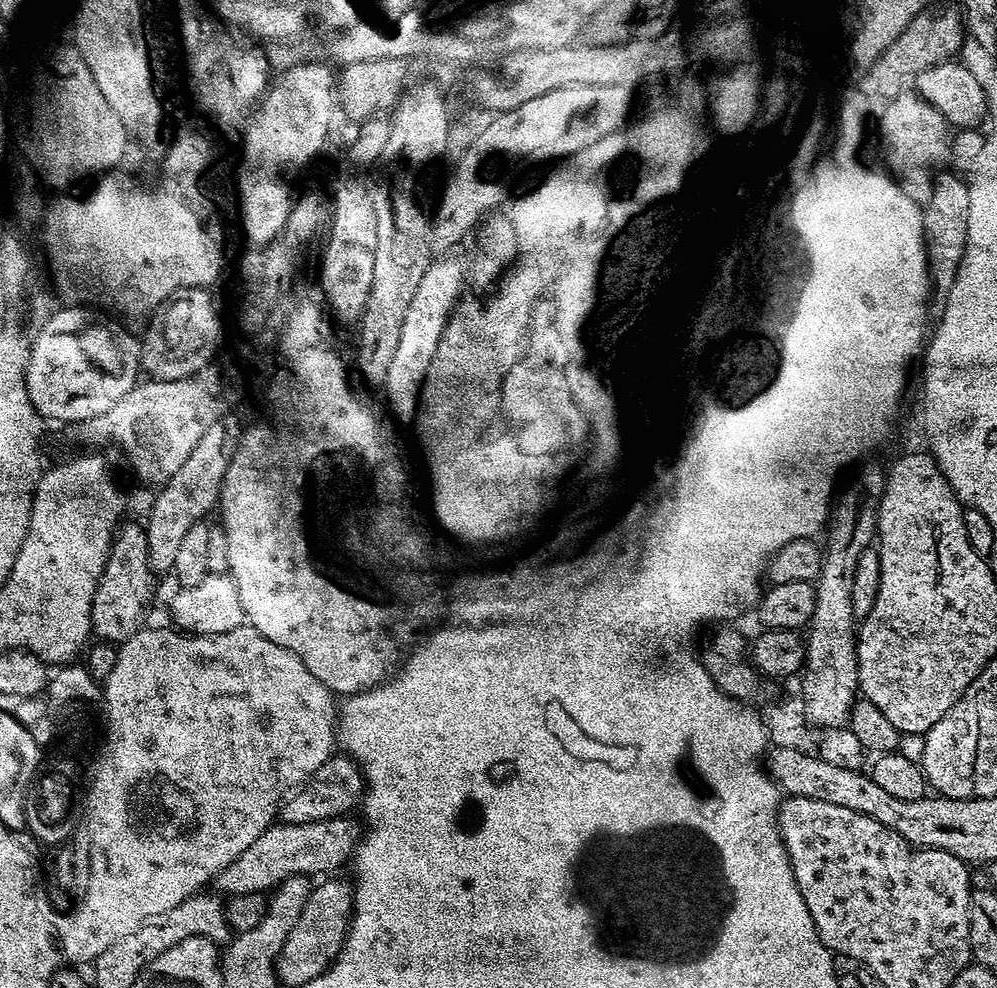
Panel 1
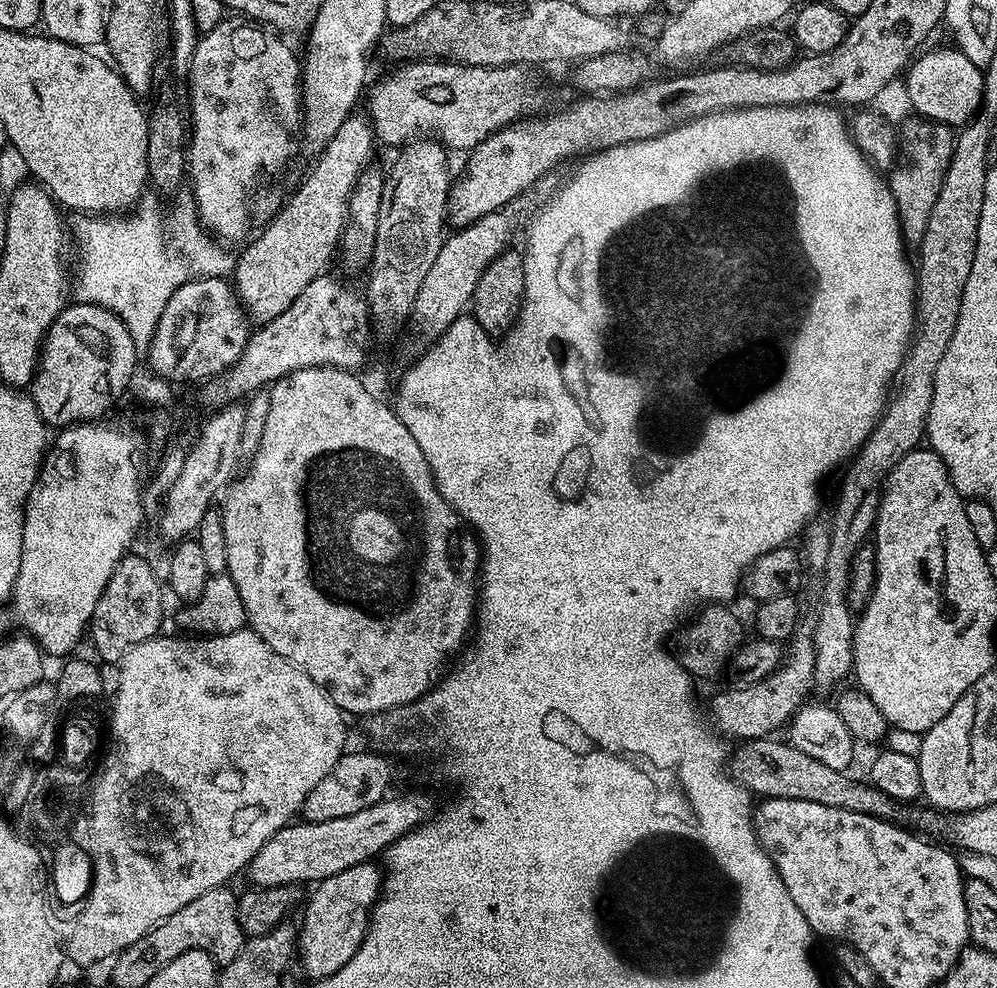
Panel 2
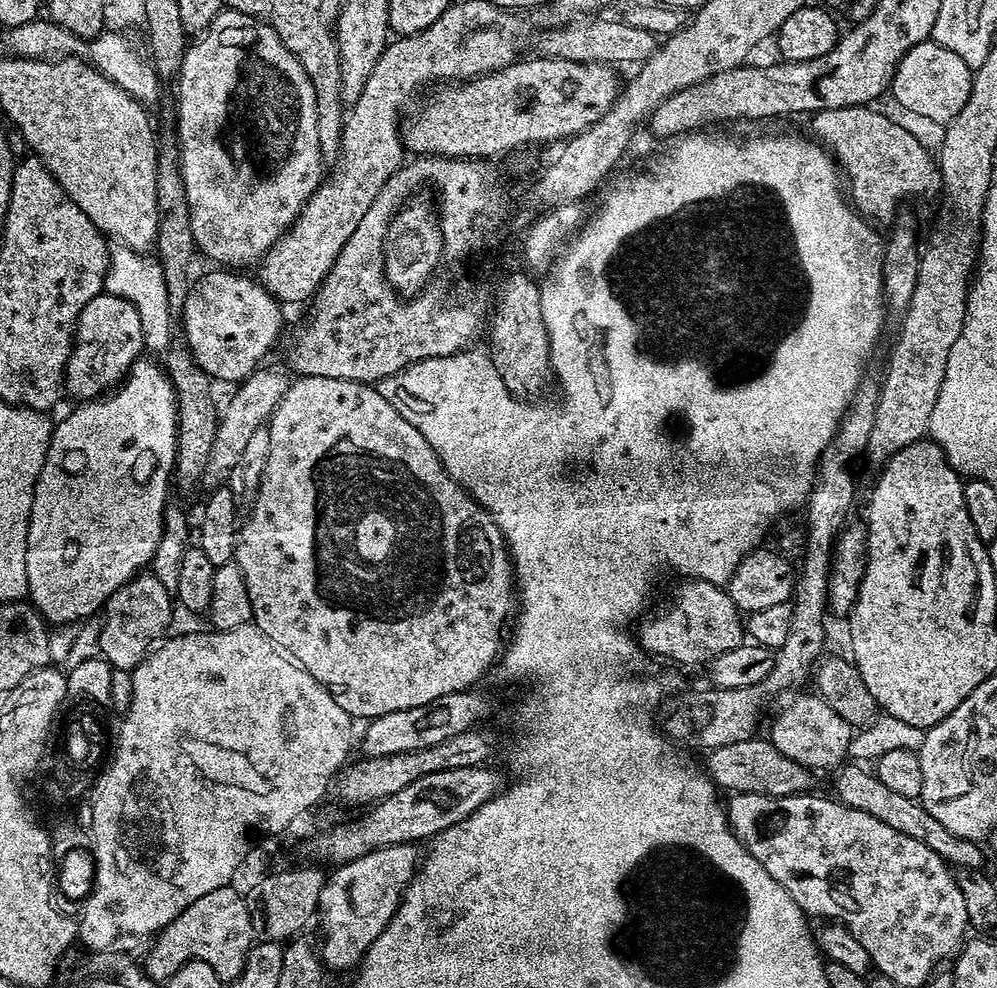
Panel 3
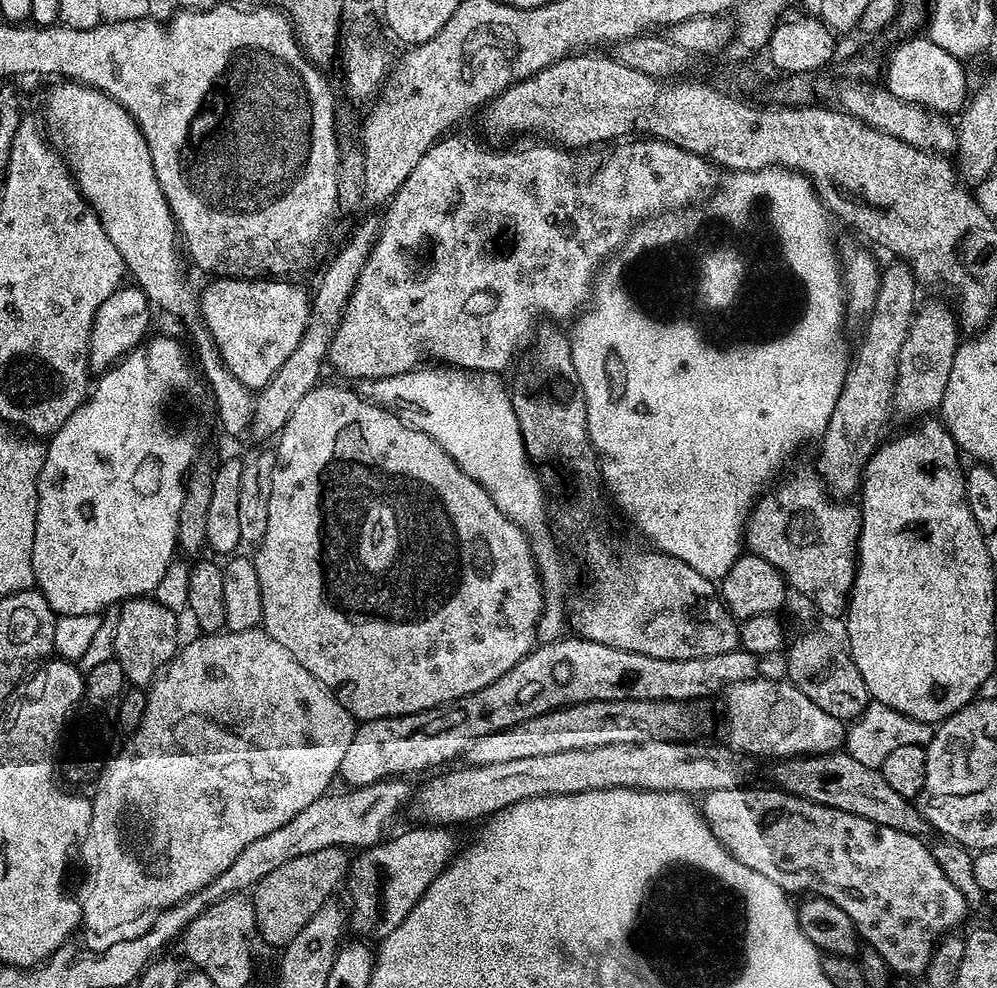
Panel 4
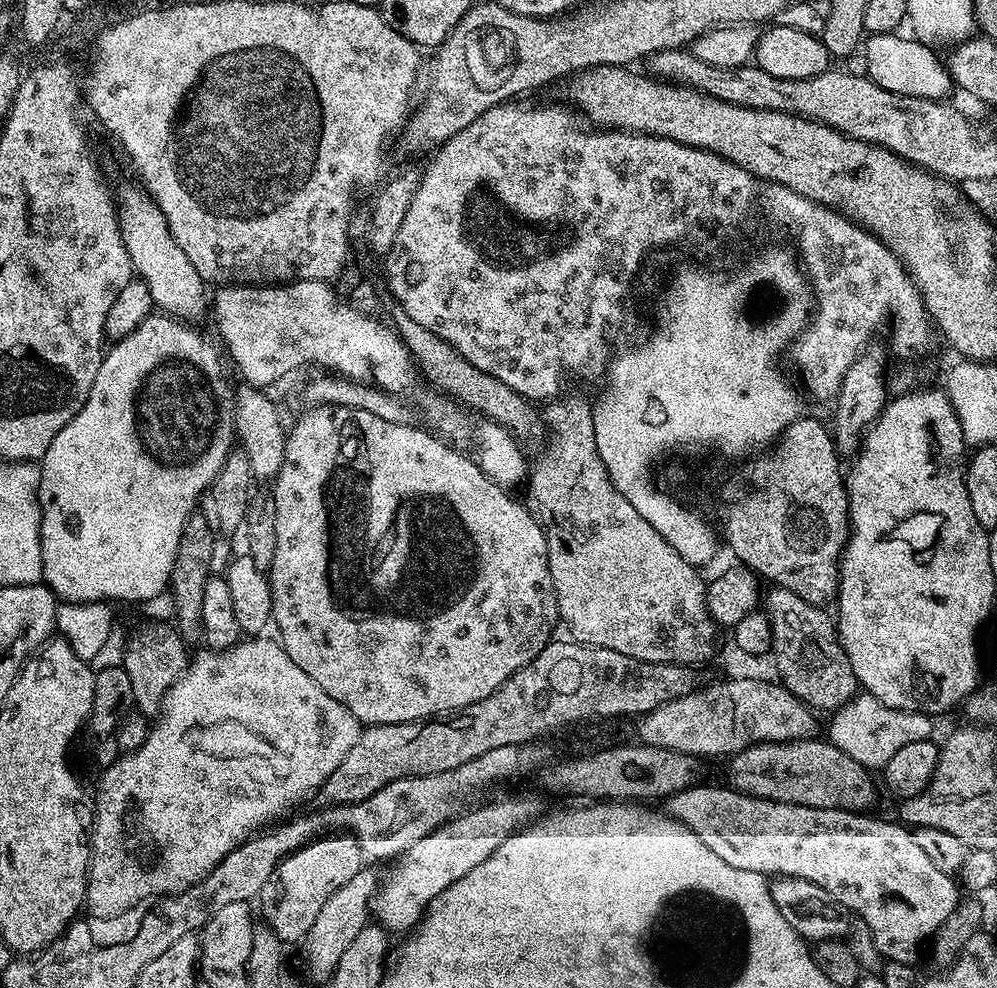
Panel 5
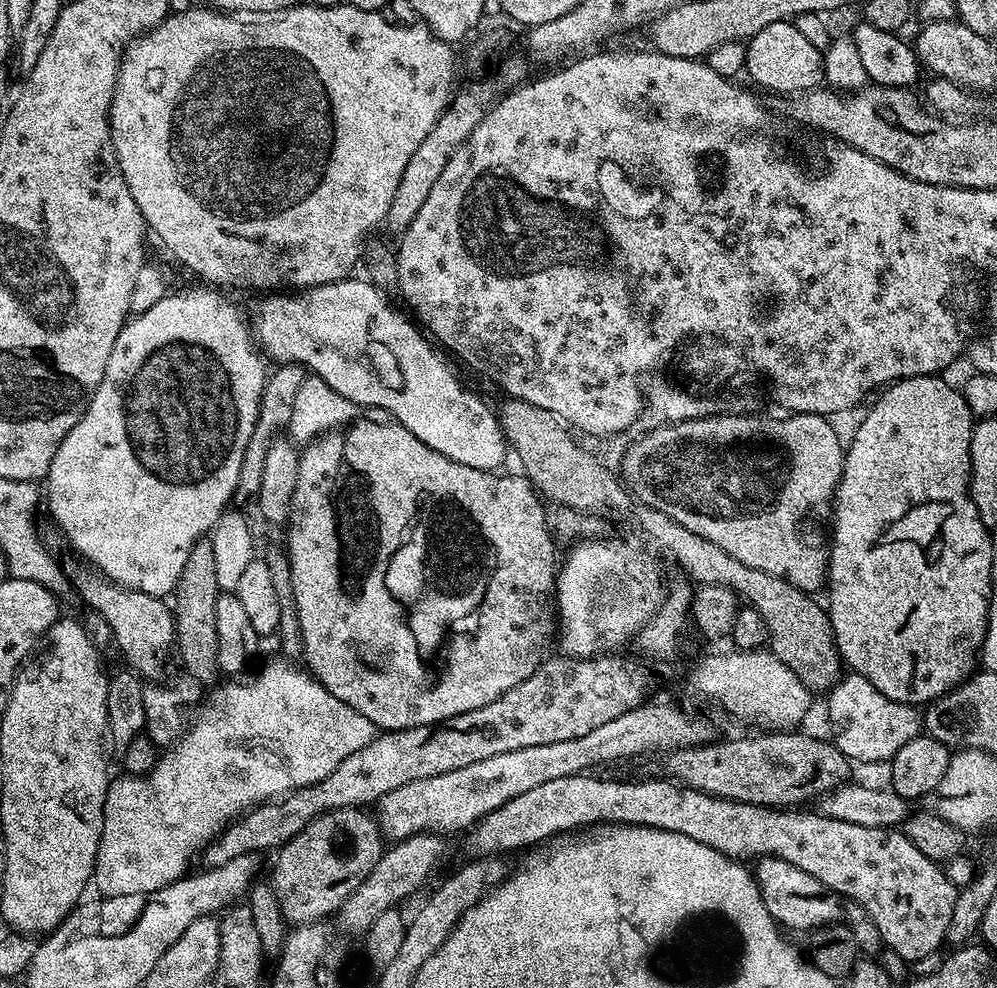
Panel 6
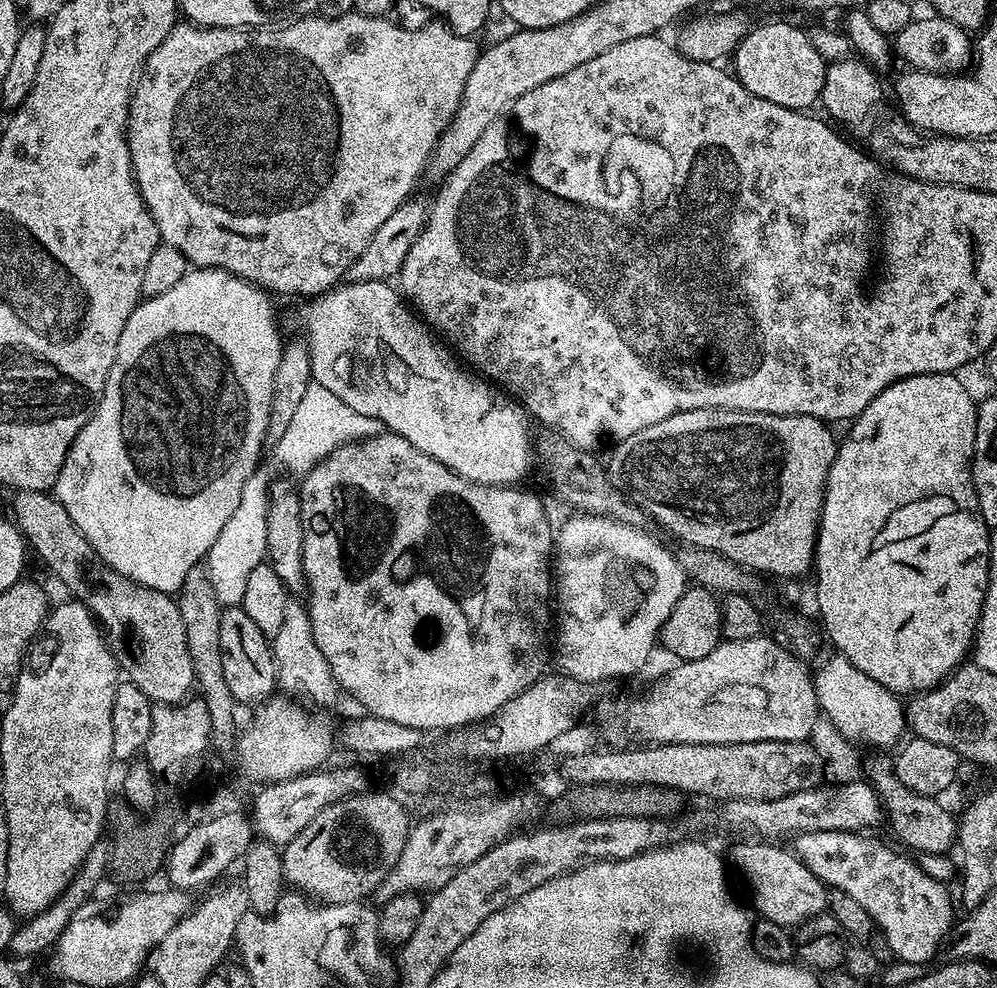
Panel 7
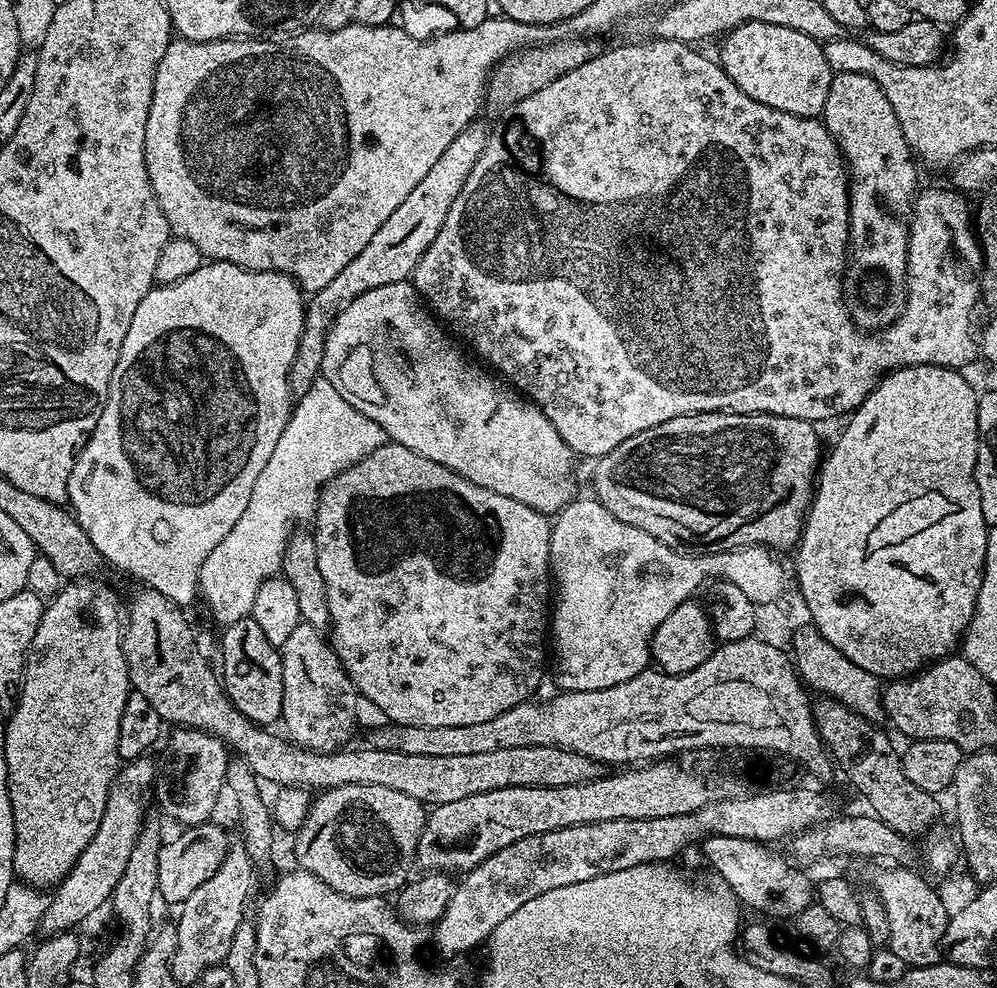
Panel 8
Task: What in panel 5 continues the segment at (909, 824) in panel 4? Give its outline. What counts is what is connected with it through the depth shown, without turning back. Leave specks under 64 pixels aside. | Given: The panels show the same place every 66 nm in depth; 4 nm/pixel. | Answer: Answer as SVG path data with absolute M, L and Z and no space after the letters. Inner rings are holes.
M809 737L769 744L751 744L727 761L727 783L747 796L766 798L774 802L790 802L815 809L842 808L867 811L876 800L876 790L868 778L869 769L850 758L829 740Z

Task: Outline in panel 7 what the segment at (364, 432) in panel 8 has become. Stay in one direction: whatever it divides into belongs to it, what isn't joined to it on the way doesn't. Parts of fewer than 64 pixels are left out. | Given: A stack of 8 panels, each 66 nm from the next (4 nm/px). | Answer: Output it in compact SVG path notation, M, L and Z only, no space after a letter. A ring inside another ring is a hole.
M312 383L306 386L306 394L299 404L294 418L290 418L290 426L286 426L286 434L275 441L276 464L288 472L303 474L309 472L315 464L321 464L334 450L343 444L368 440L385 431L384 423L378 418L370 418L366 414L358 414L358 410L350 410L338 394L326 390L326 386ZM263 483L255 484L245 487L238 510L234 510L228 527L222 530L222 534L218 534L218 542L214 542L206 557L209 580L213 583L214 593L221 606L243 605L250 572L261 564L268 550L266 538L268 494Z

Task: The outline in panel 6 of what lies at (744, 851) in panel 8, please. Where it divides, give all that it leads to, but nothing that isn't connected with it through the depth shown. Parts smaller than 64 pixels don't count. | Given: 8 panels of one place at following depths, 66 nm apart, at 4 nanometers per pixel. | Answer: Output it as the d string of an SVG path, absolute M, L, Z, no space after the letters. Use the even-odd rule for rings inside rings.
M773 856L761 857L755 863L754 875L766 910L770 911L777 925L785 929L788 927L792 930L812 932L817 928L826 928L830 924L835 924L841 919L841 897L830 891L822 882L818 882L818 878L806 874L792 863L784 859L775 859Z

